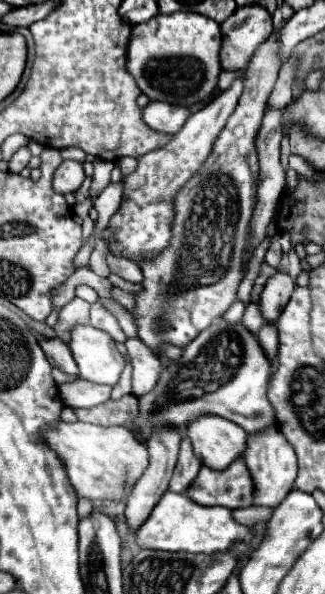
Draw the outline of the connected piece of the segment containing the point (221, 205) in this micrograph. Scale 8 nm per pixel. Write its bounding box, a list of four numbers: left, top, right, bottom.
[133,21,285,355]

